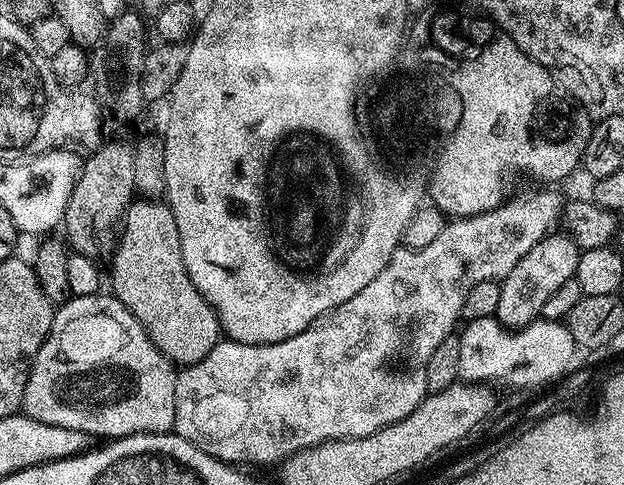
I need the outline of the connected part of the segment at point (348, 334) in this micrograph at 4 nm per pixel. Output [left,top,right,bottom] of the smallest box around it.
[175,190,566,466]

